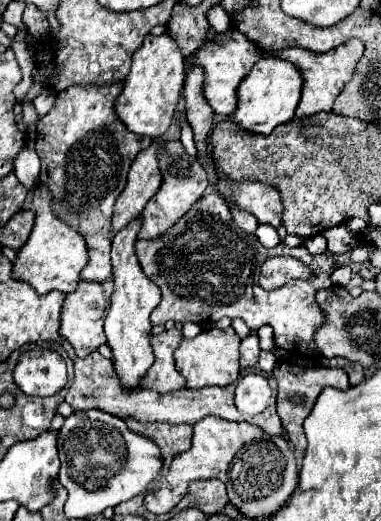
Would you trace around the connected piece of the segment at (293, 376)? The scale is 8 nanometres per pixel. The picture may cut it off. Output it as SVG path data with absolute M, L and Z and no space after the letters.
M276 364L274 370L272 370L272 376L278 380L278 416L282 420L286 436L288 436L290 444L298 452L304 452L306 450L306 436L304 436L302 422L310 414L318 394L326 386L334 386L338 390L346 390L350 386L348 384L348 376L340 368L302 368L302 366L296 366L296 364Z

